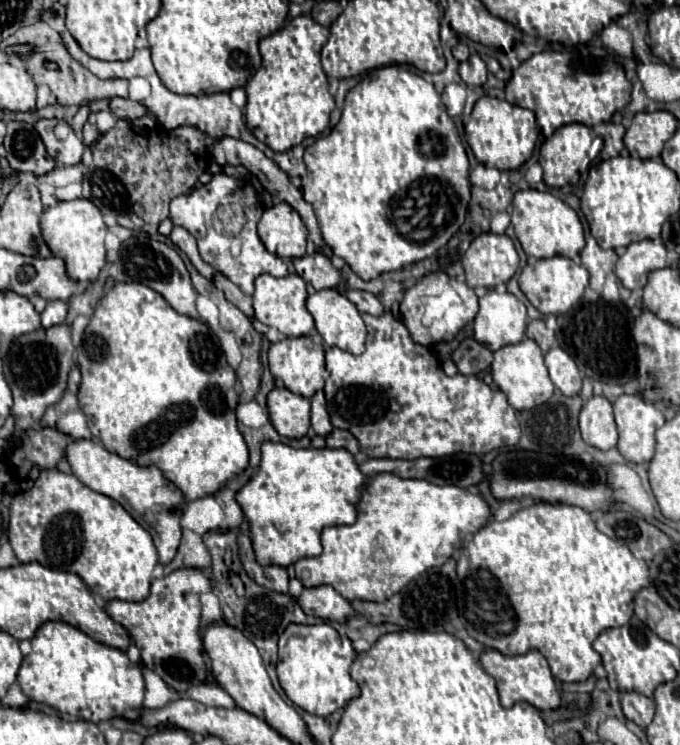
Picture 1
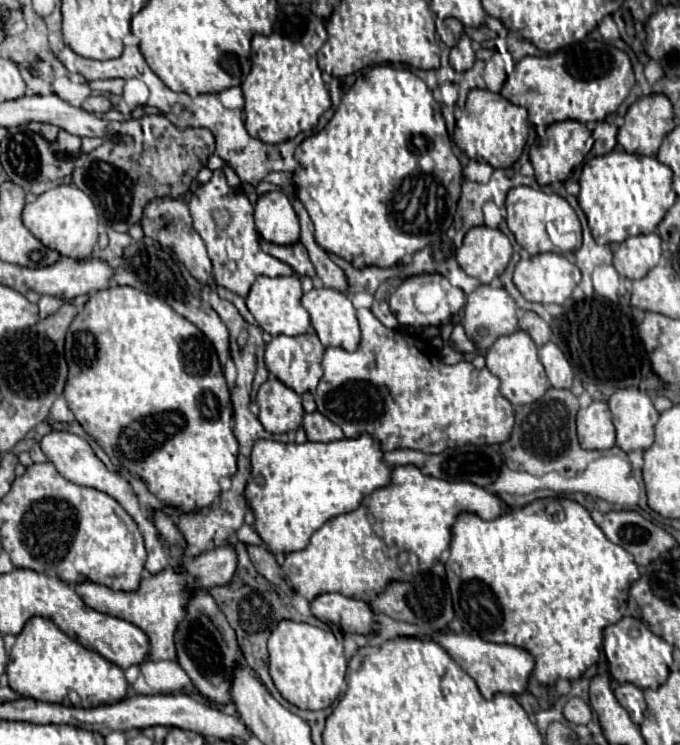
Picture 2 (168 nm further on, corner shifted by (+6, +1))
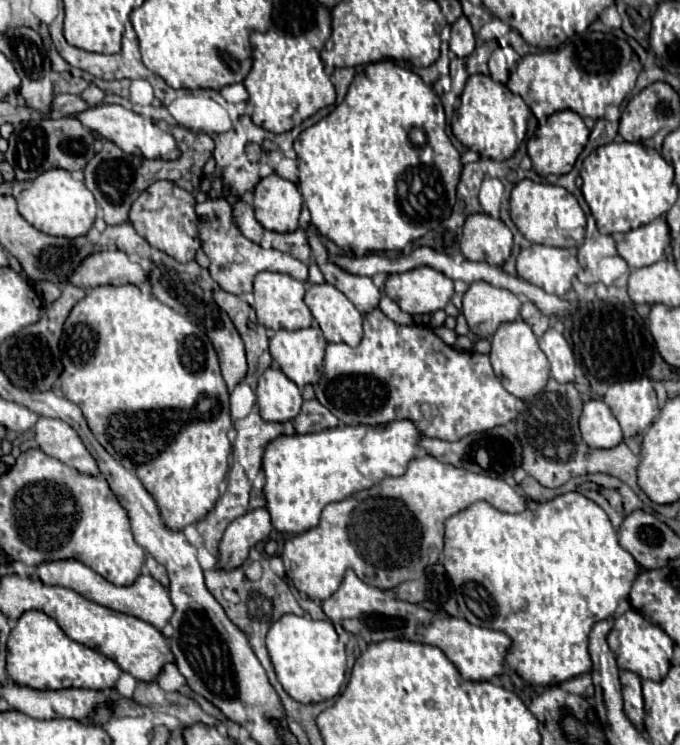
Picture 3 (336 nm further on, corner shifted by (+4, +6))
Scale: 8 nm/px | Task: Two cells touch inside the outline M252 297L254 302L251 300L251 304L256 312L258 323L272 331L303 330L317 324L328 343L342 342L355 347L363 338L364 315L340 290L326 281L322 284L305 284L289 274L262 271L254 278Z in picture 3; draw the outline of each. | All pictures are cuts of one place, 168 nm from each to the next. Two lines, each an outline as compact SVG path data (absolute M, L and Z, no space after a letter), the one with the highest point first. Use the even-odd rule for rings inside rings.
M262 271L253 281L254 302L251 300L253 310L256 312L258 323L272 331L296 331L310 328L314 324L312 312L304 303L306 284L301 280L292 278L289 274Z
M326 281L322 284L306 284L304 303L312 312L314 324L322 329L328 343L342 342L351 347L360 344L363 338L364 315L335 286Z

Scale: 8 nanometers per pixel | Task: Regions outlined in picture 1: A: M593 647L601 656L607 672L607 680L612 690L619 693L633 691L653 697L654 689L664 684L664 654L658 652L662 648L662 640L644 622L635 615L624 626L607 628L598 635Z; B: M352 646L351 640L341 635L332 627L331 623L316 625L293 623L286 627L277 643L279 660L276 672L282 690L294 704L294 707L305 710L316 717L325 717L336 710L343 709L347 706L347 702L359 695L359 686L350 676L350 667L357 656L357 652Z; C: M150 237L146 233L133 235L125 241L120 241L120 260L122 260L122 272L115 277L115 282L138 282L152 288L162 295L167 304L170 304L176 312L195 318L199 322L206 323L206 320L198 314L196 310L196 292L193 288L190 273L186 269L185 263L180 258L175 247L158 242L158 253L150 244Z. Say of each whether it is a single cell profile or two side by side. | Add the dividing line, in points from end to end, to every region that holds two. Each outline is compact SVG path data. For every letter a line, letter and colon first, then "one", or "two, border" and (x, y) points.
A: one
B: one
C: one

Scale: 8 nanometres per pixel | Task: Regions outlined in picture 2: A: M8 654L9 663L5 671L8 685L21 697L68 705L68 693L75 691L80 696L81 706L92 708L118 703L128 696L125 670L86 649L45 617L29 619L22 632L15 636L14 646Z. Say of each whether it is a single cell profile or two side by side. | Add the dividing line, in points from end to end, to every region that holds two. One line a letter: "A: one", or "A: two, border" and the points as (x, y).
A: one

